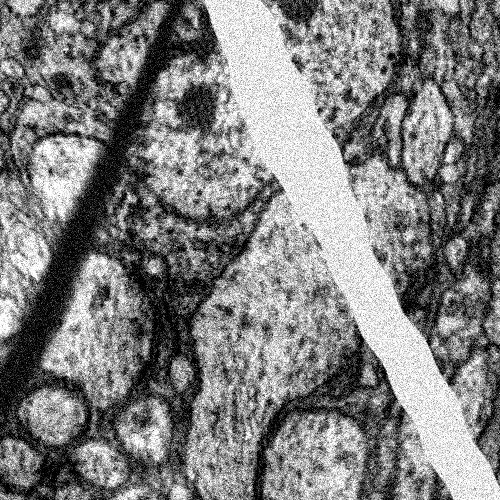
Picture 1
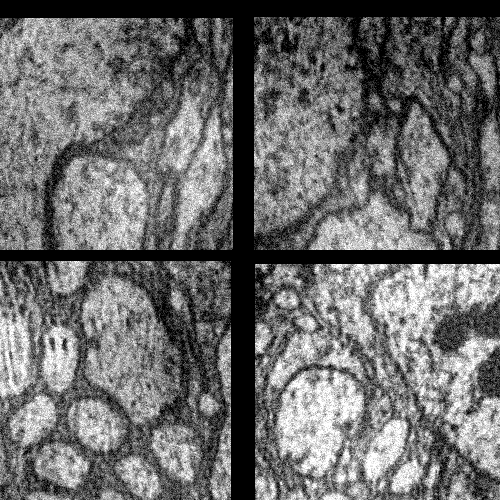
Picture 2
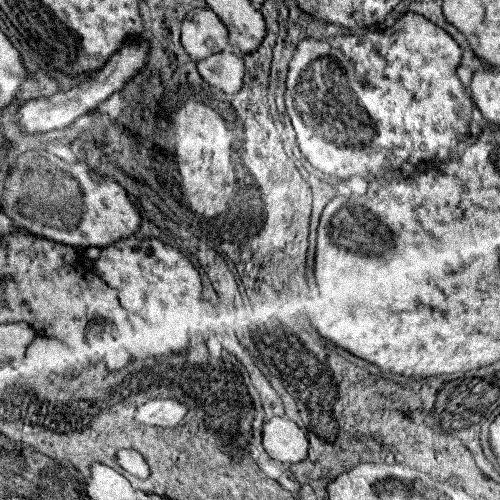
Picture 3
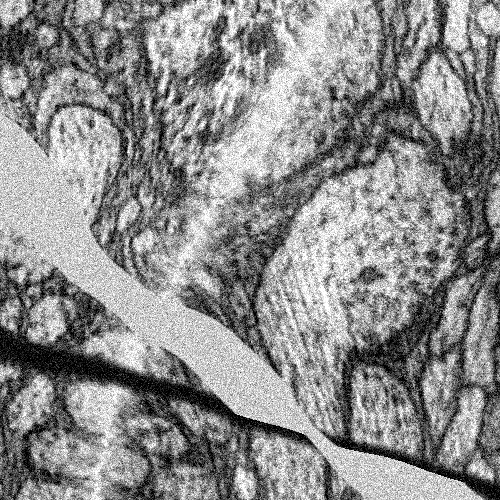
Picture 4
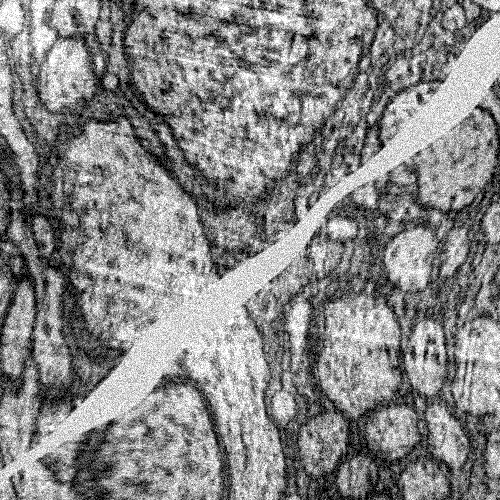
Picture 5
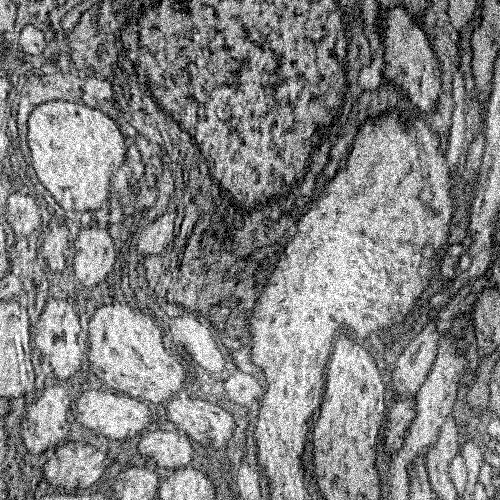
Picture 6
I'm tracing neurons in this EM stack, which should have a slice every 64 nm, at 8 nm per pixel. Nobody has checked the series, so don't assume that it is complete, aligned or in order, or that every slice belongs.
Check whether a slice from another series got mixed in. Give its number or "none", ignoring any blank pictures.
3

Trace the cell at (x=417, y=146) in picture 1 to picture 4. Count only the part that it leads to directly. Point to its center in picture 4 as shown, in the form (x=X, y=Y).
(x=443, y=102)

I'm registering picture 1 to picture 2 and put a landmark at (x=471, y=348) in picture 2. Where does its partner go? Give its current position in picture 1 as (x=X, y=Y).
(x=177, y=77)

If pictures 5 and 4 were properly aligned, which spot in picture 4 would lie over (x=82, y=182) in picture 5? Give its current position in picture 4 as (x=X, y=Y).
(x=445, y=203)

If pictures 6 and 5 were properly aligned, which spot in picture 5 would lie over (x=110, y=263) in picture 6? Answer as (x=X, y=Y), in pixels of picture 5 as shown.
(x=387, y=260)

